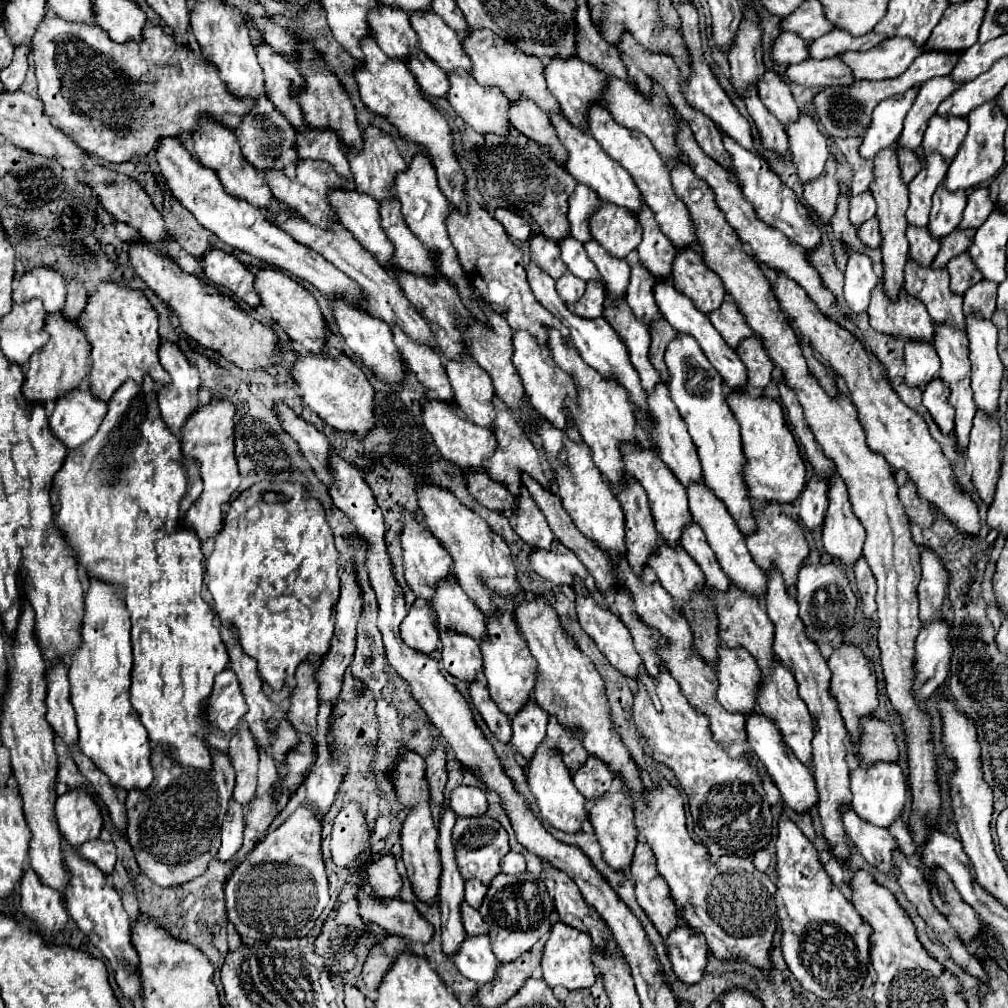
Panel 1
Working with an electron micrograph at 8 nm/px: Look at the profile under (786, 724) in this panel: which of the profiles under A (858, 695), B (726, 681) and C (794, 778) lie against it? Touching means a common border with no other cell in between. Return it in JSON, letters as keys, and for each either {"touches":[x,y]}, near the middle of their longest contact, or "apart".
{"A":"apart","B":{"touches":[757,692]},"C":{"touches":[781,736]}}

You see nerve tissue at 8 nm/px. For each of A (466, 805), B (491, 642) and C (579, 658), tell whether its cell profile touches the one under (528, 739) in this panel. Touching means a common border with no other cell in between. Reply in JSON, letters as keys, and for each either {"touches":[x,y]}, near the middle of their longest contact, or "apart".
{"A":"apart","B":{"touches":[521,708]},"C":{"touches":[540,706]}}

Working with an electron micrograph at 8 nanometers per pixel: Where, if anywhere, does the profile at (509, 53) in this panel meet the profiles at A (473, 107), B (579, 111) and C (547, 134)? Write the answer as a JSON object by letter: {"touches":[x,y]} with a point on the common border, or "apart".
{"A":{"touches":[489,85]},"B":{"touches":[548,88]},"C":{"touches":[532,101]}}

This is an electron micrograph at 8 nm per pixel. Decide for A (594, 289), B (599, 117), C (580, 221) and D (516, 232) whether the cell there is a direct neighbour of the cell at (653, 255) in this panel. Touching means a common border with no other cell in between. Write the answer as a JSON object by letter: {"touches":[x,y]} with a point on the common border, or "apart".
{"A":"apart","B":{"touches":[660,226]},"C":"apart","D":"apart"}

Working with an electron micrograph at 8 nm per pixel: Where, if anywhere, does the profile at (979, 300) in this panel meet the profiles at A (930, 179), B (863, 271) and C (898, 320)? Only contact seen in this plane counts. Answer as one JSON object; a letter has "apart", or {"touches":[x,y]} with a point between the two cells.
{"A":"apart","B":"apart","C":"apart"}

